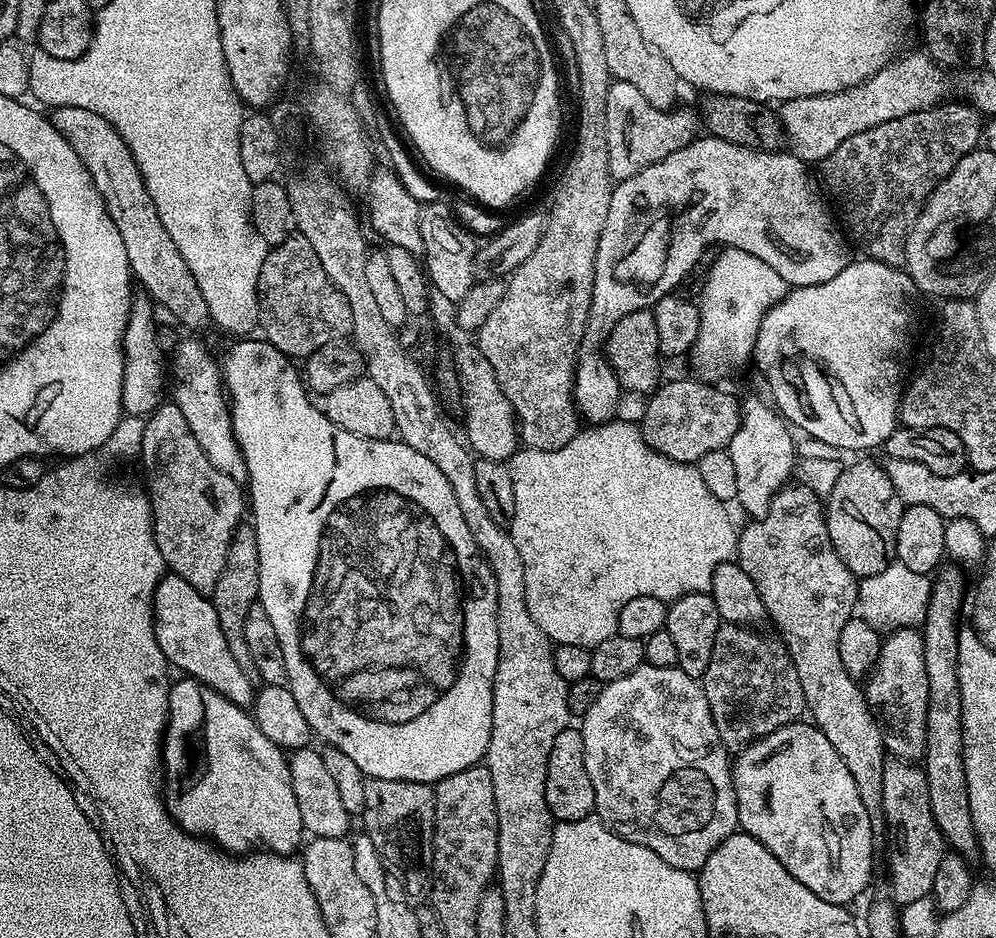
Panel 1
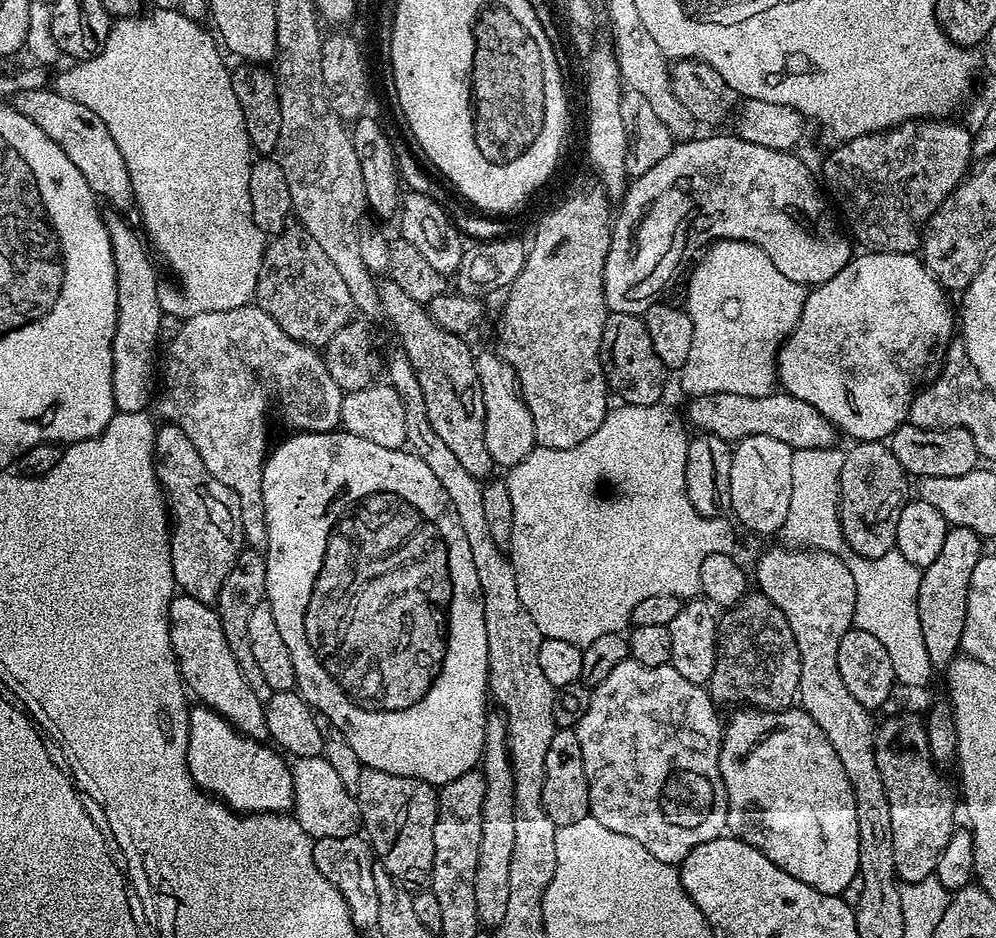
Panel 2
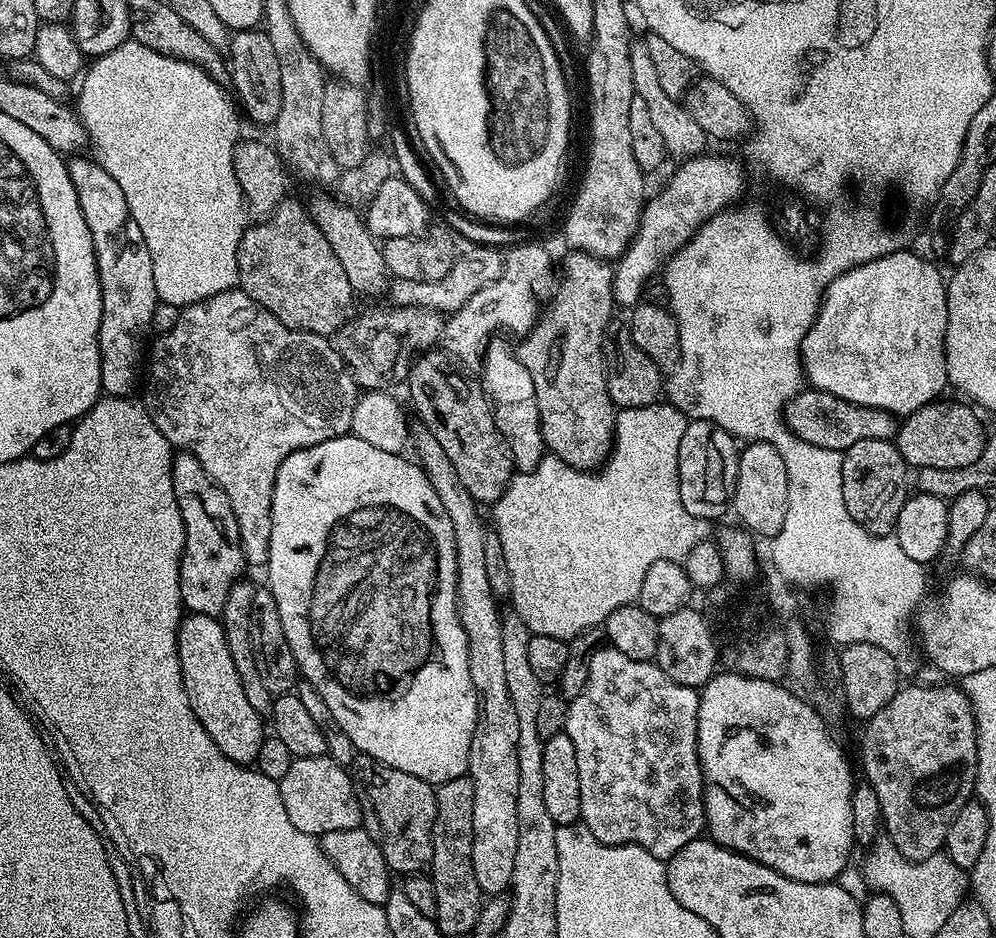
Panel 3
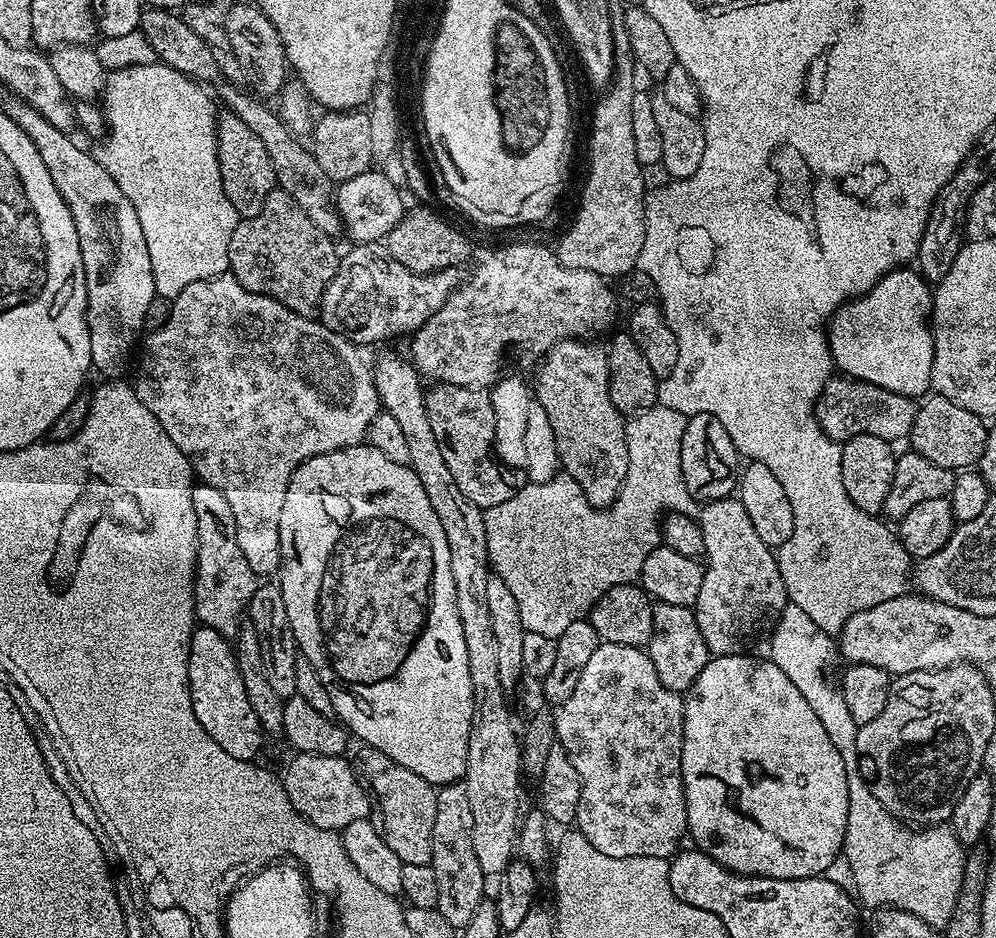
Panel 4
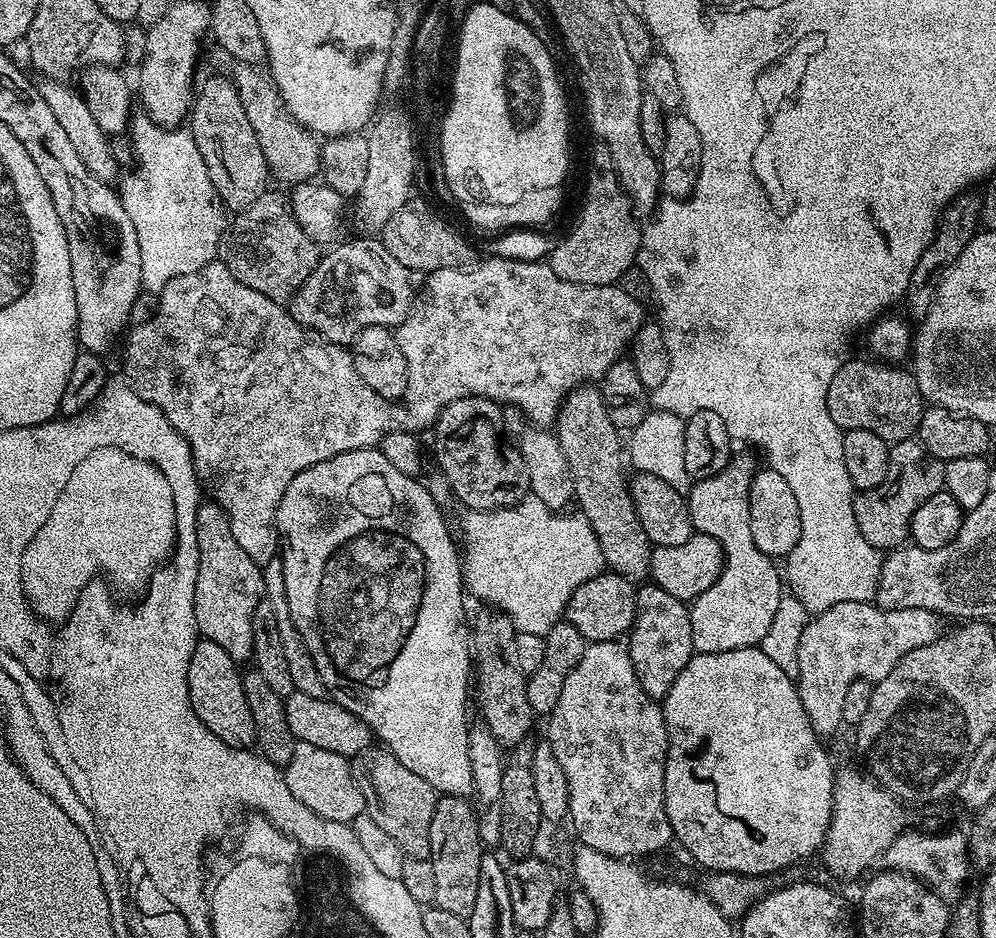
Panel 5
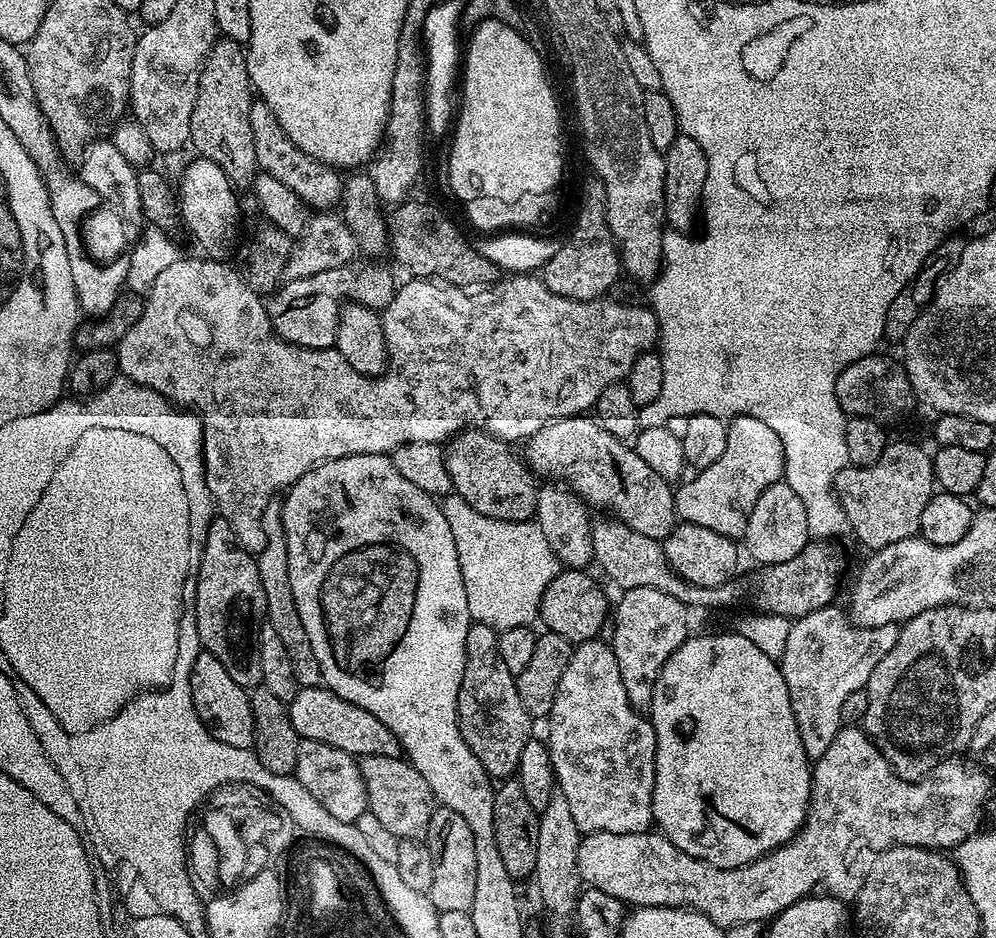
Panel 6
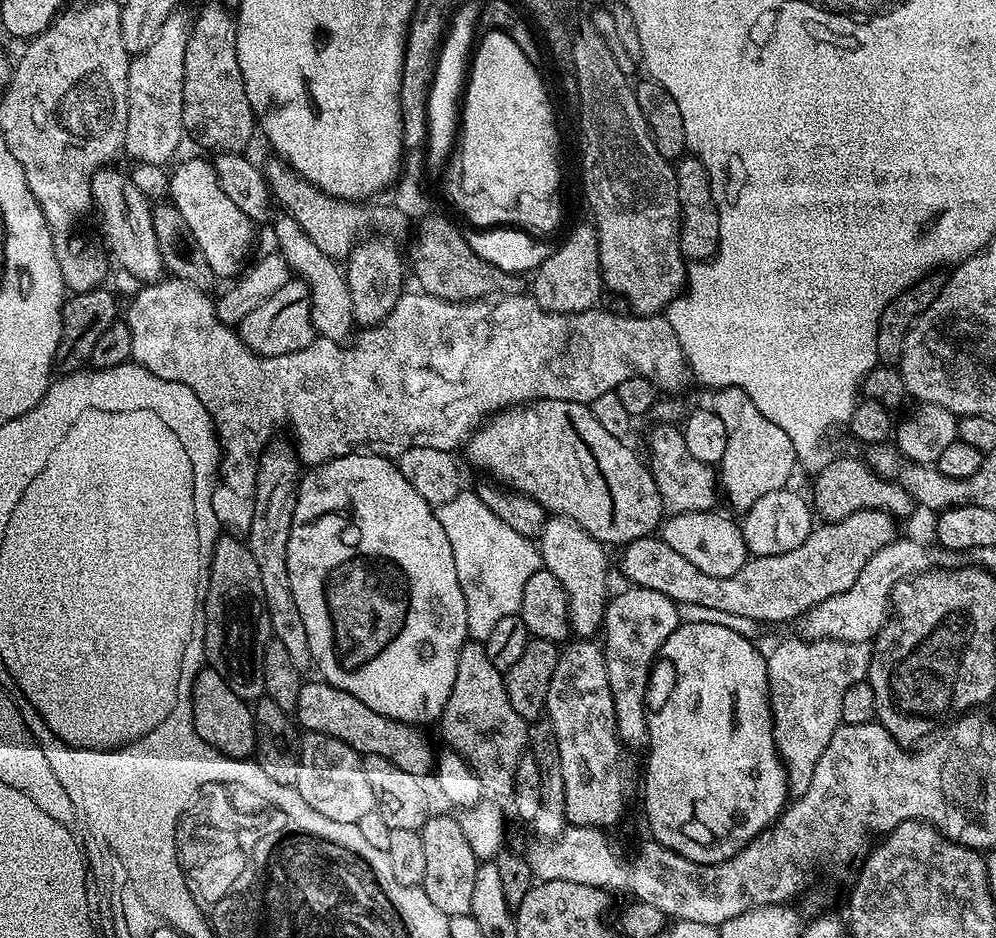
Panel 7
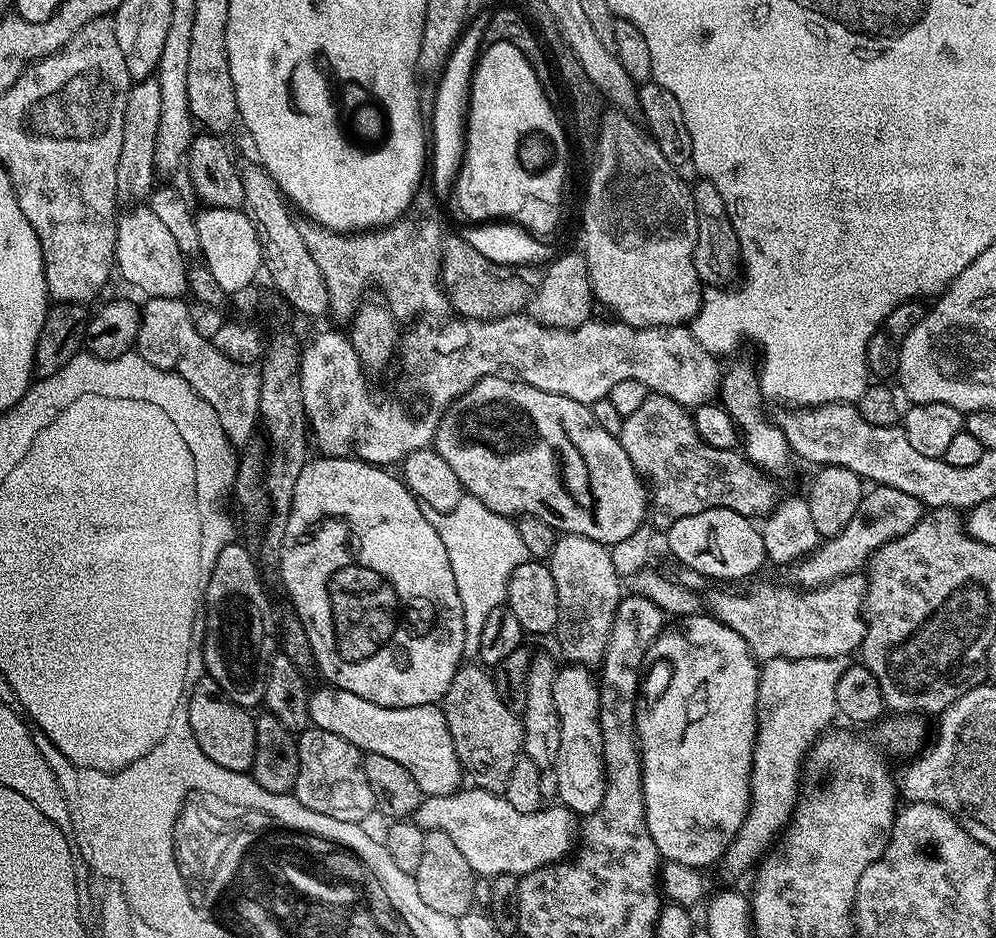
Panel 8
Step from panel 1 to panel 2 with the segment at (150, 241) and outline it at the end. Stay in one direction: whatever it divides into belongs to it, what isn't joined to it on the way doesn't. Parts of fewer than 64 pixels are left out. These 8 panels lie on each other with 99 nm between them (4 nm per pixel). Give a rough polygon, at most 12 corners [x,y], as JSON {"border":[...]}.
{"border":[[52,86],[10,103],[78,166],[96,197],[133,207],[106,122]]}

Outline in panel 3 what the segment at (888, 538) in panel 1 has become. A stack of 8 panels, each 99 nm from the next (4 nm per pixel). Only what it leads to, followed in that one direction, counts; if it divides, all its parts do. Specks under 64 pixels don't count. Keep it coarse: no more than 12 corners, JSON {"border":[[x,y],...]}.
{"border":[[892,440],[844,451],[842,498],[872,536],[893,535],[910,469]]}

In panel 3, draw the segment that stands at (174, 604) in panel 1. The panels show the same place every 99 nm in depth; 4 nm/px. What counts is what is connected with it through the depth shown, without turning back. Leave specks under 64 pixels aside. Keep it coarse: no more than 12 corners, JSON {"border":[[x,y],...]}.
{"border":[[185,615],[186,694],[226,758],[255,765],[266,720],[242,691],[221,621]]}

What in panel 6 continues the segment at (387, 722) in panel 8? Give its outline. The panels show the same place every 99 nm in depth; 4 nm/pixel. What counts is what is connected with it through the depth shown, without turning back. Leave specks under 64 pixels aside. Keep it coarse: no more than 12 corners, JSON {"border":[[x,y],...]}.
{"border":[[327,687],[287,706],[301,740],[357,758],[401,755],[374,714]]}

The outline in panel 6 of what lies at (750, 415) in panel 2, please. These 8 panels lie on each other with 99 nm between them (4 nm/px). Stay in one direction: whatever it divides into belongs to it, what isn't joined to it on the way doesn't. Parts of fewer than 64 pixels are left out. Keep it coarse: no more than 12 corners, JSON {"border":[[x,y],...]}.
{"border":[[899,359],[850,362],[836,383],[844,415],[885,426],[917,407]]}

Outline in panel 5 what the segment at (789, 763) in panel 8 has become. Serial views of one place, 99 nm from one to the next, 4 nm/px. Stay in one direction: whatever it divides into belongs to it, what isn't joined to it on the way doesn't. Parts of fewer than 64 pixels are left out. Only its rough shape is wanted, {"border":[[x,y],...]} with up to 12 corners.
{"border":[[838,602],[809,619],[794,677],[821,738],[850,682],[942,634],[921,608]]}

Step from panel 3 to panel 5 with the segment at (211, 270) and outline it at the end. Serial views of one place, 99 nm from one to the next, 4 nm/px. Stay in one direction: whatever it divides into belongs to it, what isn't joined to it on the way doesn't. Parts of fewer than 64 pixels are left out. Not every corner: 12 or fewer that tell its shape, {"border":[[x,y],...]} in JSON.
{"border":[[133,115],[118,191],[143,291],[217,259],[226,209],[191,131]]}

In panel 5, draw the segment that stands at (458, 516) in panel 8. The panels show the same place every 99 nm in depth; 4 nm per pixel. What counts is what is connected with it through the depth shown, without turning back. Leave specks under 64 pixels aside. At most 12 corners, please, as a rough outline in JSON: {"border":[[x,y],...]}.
{"border":[[579,511],[463,514],[467,595],[544,637],[605,571]]}

